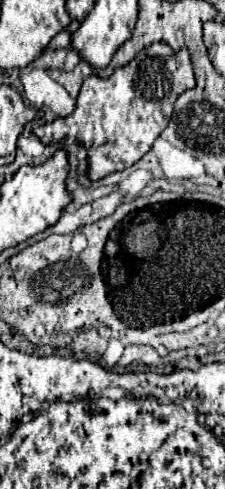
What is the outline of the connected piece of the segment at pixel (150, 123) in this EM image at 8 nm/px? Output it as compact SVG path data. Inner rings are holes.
M162 43L142 49L128 65L116 69L108 79L90 75L78 93L72 121L78 127L78 141L88 151L88 177L98 181L114 171L132 167L156 137L166 129L176 99L196 85L188 49L172 51Z

